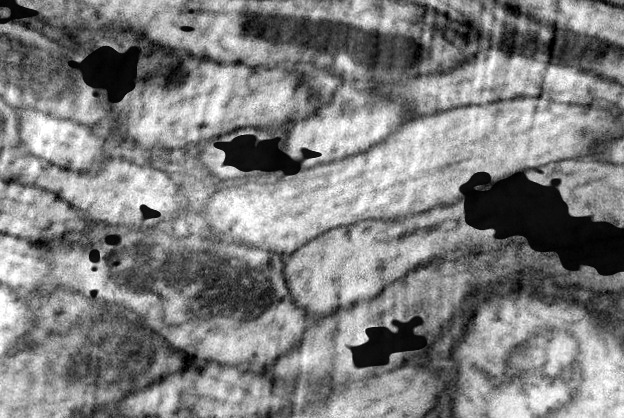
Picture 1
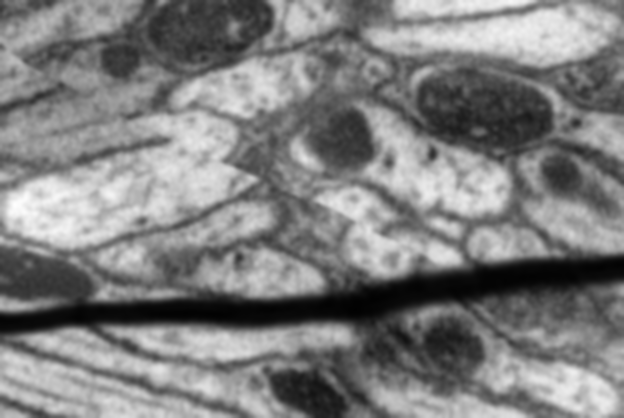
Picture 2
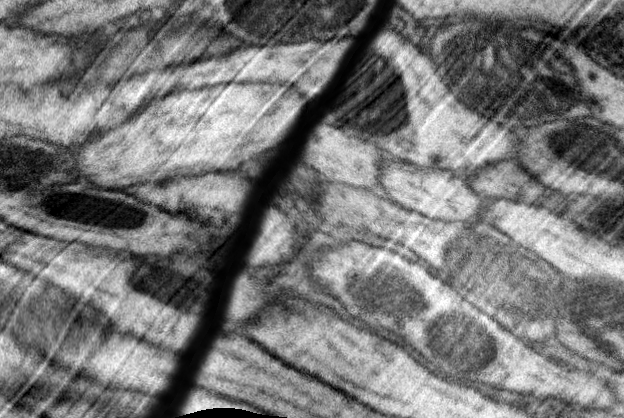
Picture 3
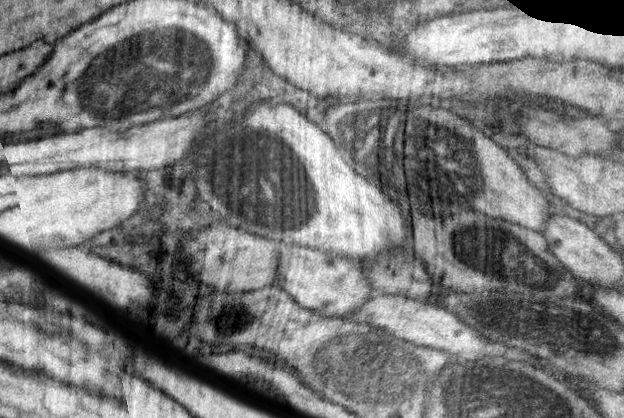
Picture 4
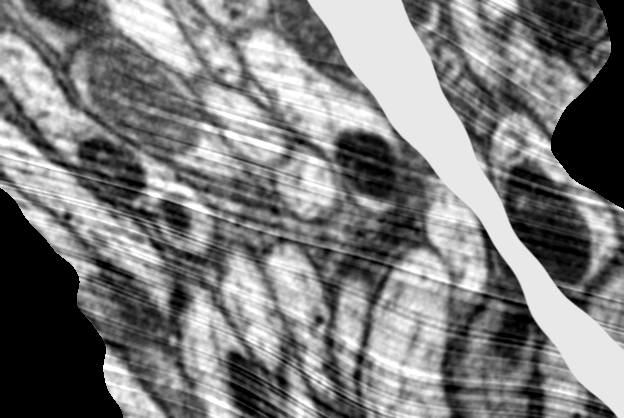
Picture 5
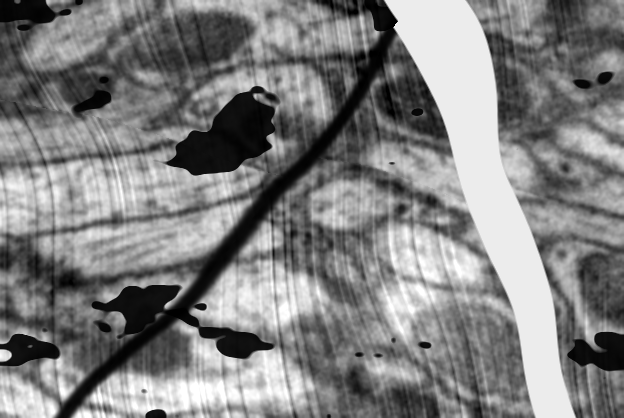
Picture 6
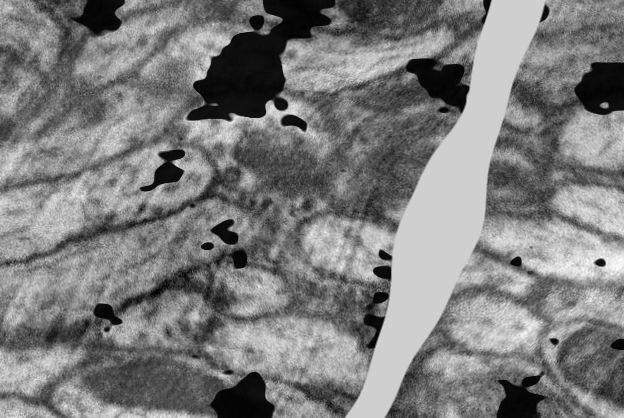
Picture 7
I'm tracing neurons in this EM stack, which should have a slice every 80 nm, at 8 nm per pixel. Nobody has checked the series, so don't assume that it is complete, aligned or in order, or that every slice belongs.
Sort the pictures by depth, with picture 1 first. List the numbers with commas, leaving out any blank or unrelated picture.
1, 7, 6, 2, 5, 3, 4

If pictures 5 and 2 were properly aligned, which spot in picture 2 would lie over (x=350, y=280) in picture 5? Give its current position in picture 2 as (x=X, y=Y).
(x=263, y=219)

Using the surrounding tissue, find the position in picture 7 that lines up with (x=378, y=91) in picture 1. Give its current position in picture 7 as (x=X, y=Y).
(x=159, y=347)

